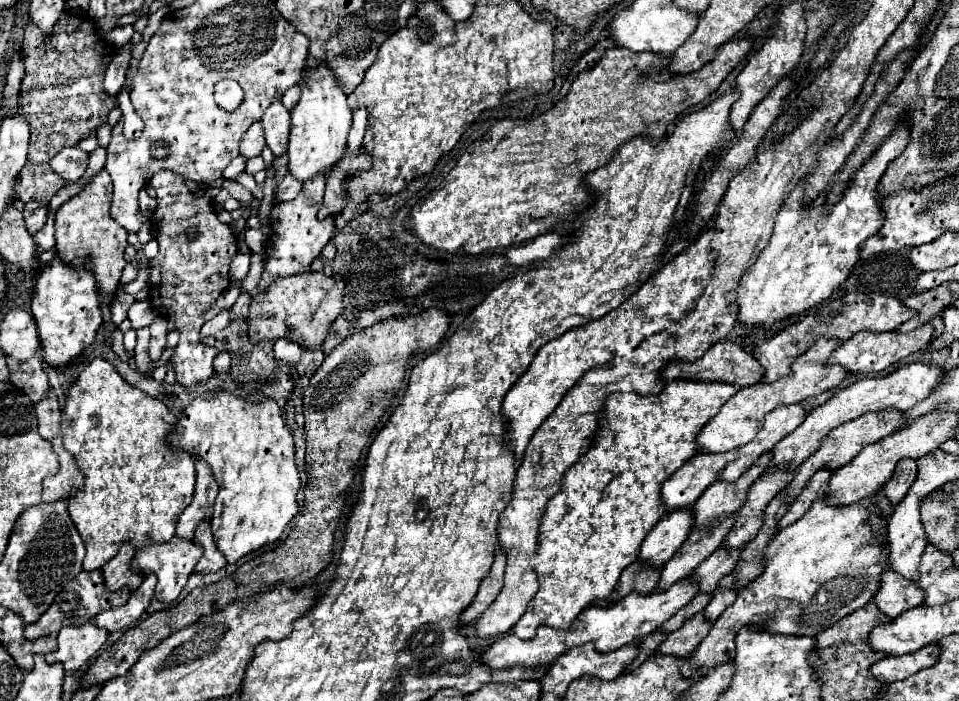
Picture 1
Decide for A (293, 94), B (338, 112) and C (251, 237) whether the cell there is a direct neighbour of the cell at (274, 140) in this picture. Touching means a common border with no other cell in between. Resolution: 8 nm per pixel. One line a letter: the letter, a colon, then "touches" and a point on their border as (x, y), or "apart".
A: touches (283, 105)
B: touches (289, 131)
C: apart

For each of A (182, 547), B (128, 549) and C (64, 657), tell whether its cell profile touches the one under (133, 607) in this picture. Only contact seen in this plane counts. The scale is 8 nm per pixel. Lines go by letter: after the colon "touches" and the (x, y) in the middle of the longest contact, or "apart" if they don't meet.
A: touches (156, 581)
B: touches (140, 584)
C: touches (100, 626)

